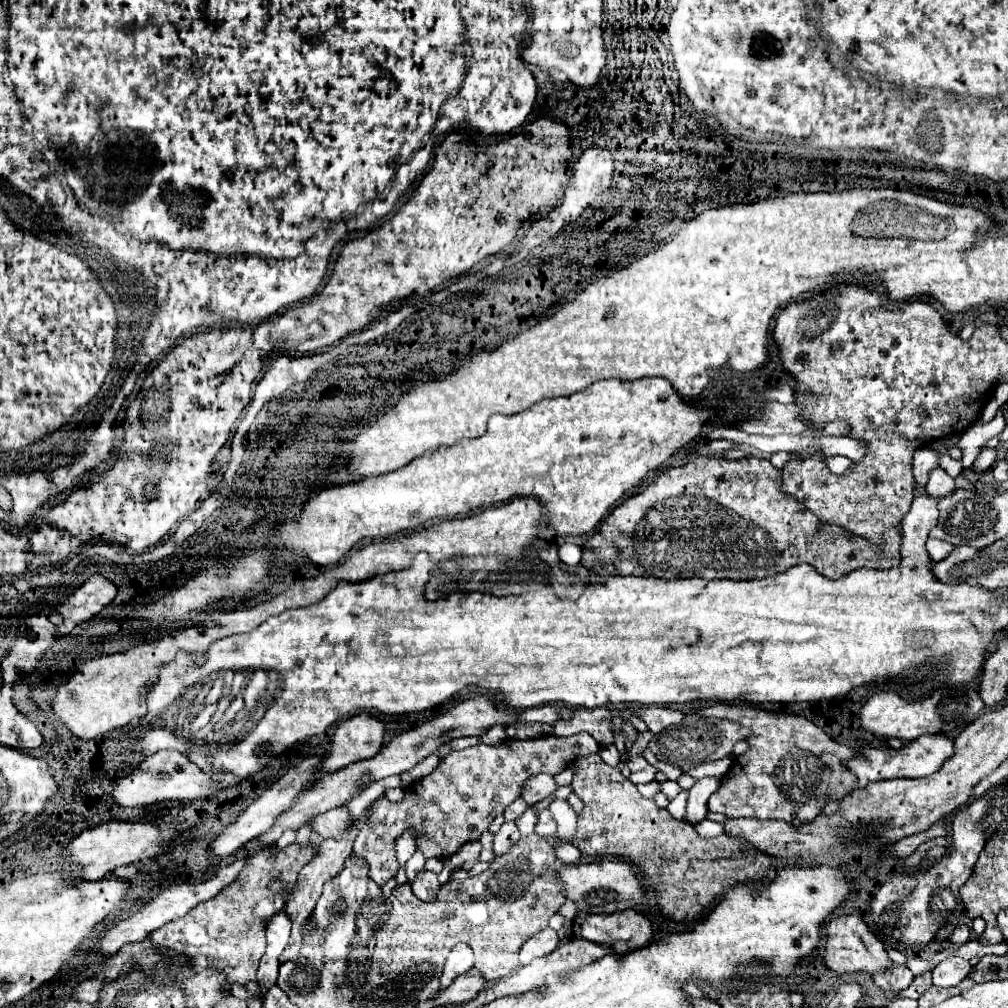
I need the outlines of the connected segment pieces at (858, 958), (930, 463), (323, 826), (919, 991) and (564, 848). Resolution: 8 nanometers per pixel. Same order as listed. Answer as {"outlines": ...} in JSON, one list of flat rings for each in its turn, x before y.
{"outlines":[[[842,916,832,920,826,926,826,964,830,970,838,974,854,974,854,972,866,972,870,976,884,972,892,968,892,960,886,954,884,944,868,930,864,920,860,916]],[[930,448,916,450,914,462,912,462,912,472,914,472,914,478,918,484,926,484,928,472,936,466,938,466,938,454,934,450,930,450]],[[332,808,326,814,320,814,312,820,314,832,318,832,322,838,340,838,350,832,352,828,352,818,348,810,344,808]],[[924,972,924,974,920,974,920,976,916,976,914,980,912,980,912,984,902,991,898,998,910,998,918,1000,928,988,932,986,932,974,930,972]],[[562,842,556,846,556,856,560,862,564,864,572,864,572,862,578,862,580,860,580,852,576,846,568,844,568,842]]]}

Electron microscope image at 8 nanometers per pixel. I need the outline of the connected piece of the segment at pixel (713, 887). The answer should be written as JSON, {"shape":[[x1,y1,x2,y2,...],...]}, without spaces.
{"shape":[[598,754,576,758,574,764,576,774,572,780,572,788,574,794,584,800,584,812,578,818,576,846,582,854,622,858,634,864,646,876,648,884,654,886,656,900,664,916,676,922,694,922,704,914,704,910,712,908,714,902,718,902,730,888,738,884,758,884,768,876,772,864,770,858,754,848,748,840,732,838,726,834,708,840,698,836,690,824,672,818,668,810,662,810,652,800,646,800,628,778,624,778,616,768,608,766]]}

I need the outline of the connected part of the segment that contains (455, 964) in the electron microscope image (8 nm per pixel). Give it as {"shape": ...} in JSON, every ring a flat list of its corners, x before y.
{"shape":[[458,944,452,948,448,960,446,960,446,966,444,966,444,974,440,978,442,982,442,988,450,986,460,974,464,974,468,968,472,968,474,964,474,958,472,958,472,948,470,946,464,946,464,944]]}

